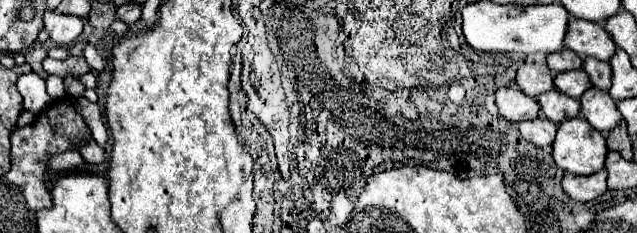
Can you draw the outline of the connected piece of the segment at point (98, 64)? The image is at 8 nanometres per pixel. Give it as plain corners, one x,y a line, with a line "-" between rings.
88,43
86,45
86,49
84,49
84,57
86,57
86,61
88,61
88,65
92,67
92,71
104,71
106,69
106,61
100,57
100,53
98,53
98,49
96,49
96,45
92,45
92,43

